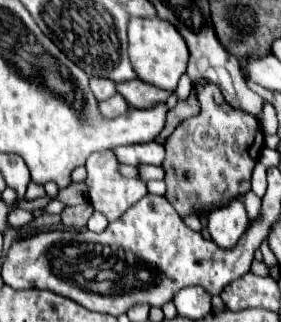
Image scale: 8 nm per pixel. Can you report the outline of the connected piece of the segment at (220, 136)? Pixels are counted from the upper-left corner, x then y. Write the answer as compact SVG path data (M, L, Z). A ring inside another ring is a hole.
M200 86L198 102L202 106L200 114L180 122L164 144L164 196L180 216L192 214L194 206L228 202L240 194L246 194L250 190L252 168L264 146L260 124L254 118L248 118L248 114L240 114L240 110L224 106L224 96L216 90L216 86Z

